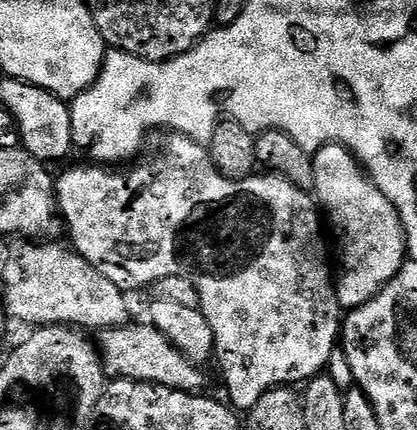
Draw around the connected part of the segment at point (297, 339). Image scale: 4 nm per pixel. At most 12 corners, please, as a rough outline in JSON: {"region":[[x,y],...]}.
{"region":[[169,132],[55,178],[71,248],[125,291],[182,275],[226,401],[329,368],[322,213]]}

